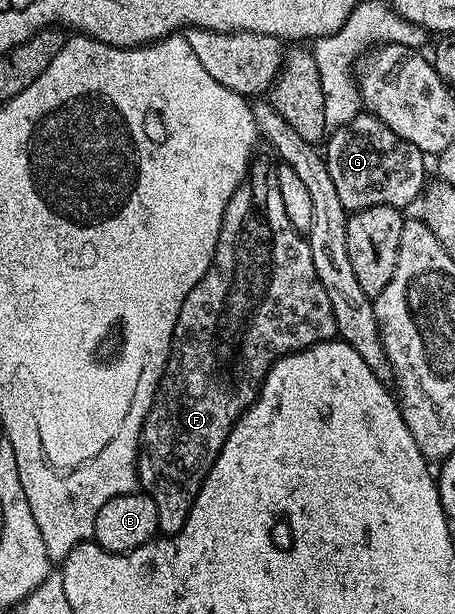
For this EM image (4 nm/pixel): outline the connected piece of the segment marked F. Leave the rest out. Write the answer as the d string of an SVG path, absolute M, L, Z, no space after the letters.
M255 159L249 175L228 202L210 269L196 282L188 298L184 298L184 306L180 306L166 369L150 412L142 423L138 482L141 491L156 502L158 531L162 536L175 536L184 522L188 522L188 514L196 502L196 494L200 494L200 486L204 486L208 470L212 470L238 419L258 397L270 367L280 358L337 336L332 302L328 302L328 294L324 286L320 286L320 278L316 278L307 237L294 229L284 211L278 169L273 163Z

